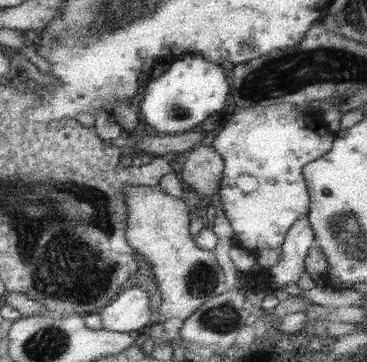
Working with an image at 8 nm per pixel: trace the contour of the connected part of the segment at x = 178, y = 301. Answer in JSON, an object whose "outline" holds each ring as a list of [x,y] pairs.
{"outline":[[[160,185],[130,186],[126,195],[130,208],[128,240],[152,266],[162,300],[158,313],[163,320],[178,317],[185,322],[207,300],[227,290],[223,268],[213,251],[201,248],[191,237],[189,206],[182,198],[167,194]]]}

